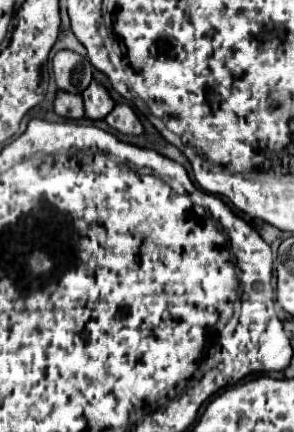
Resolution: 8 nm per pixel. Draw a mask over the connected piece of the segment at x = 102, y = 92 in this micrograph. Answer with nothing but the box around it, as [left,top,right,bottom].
[82,79,114,119]

